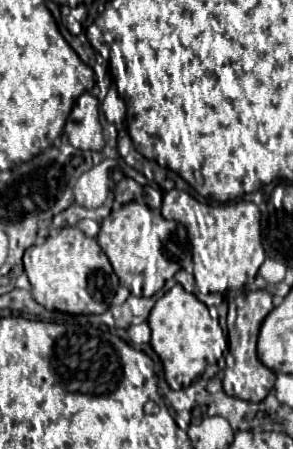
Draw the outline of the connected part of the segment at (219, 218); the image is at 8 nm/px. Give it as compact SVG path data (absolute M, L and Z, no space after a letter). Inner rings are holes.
M171 189L163 195L161 214L165 219L179 221L187 227L193 247L193 275L199 293L223 293L243 287L249 279L255 279L265 251L261 245L259 207L251 201L239 203L199 203L185 191Z

